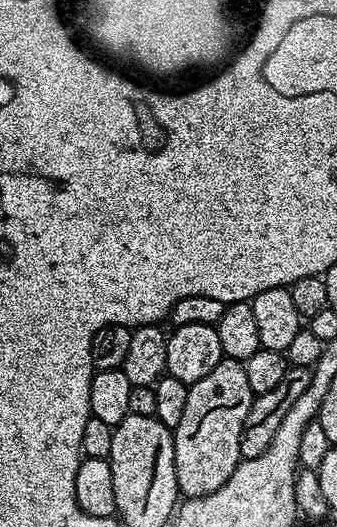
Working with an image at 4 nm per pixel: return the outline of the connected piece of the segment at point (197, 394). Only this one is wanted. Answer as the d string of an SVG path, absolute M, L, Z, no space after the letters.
M221 358L219 365L199 381L189 384L187 406L179 425L172 428L175 445L175 477L182 496L194 499L215 493L241 462L239 441L243 421L254 401L251 384L247 382L244 362Z

